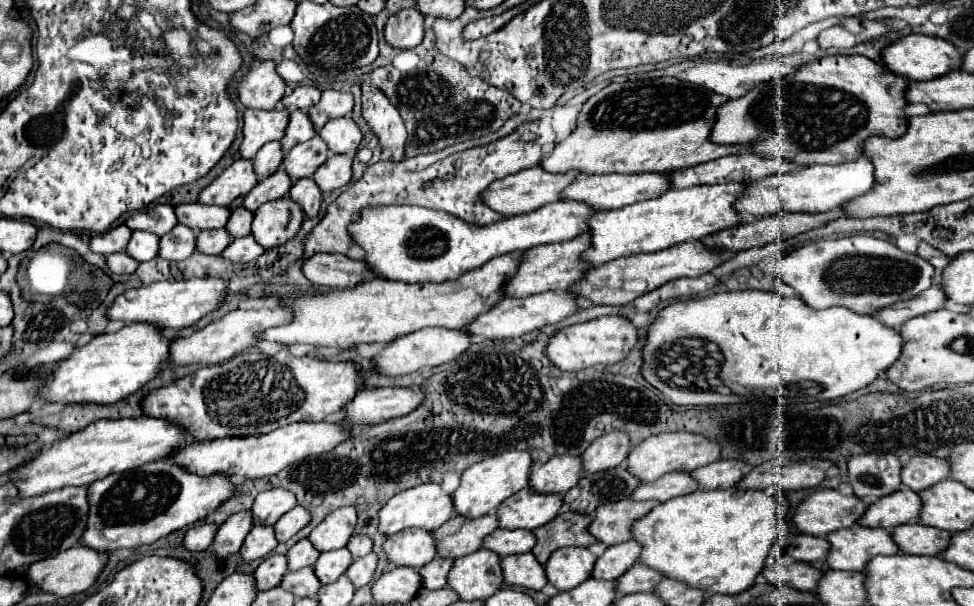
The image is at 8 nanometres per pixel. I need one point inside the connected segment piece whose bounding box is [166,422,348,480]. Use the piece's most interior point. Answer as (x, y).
(253, 457)

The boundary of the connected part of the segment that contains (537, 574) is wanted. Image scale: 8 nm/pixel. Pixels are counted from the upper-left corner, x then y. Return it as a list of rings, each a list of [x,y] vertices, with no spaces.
[[[532,552],[502,558],[502,570],[504,570],[504,582],[508,586],[542,590],[548,584],[546,582],[546,570],[534,558]]]

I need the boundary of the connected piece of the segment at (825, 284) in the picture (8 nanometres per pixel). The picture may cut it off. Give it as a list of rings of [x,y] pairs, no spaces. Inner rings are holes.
[[[864,234],[804,244],[782,256],[776,270],[780,280],[792,286],[810,308],[844,306],[858,314],[874,314],[894,302],[910,300],[930,288],[936,278],[934,268],[918,254],[902,252],[888,240]]]

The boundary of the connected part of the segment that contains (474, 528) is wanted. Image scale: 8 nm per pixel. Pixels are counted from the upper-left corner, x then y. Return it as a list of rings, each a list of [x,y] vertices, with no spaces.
[[[490,512],[480,518],[450,518],[444,526],[434,532],[438,540],[438,552],[444,558],[468,556],[482,548],[482,540],[498,528],[496,512]]]

